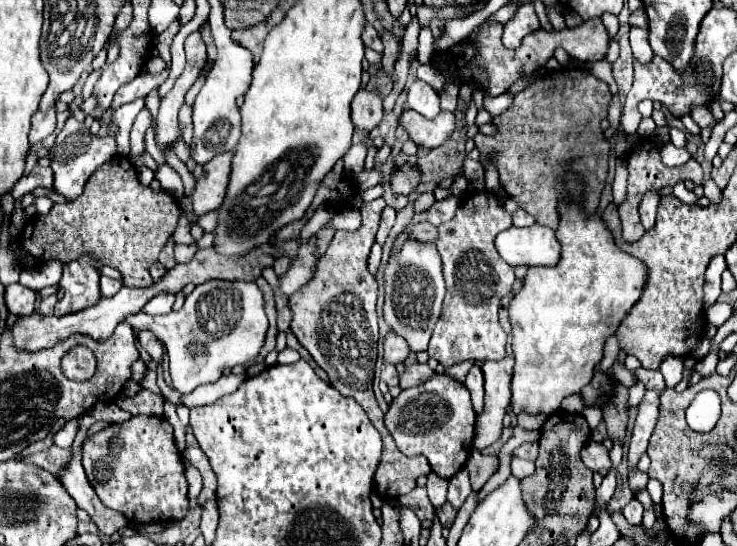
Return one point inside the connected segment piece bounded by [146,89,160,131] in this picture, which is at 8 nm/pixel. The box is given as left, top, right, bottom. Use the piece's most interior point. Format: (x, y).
(152, 102)

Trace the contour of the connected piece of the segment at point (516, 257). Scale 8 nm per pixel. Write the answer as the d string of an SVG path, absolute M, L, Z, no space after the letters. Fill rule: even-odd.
M536 223L532 227L510 227L498 233L494 241L500 257L510 265L552 267L560 261L560 241L552 229Z

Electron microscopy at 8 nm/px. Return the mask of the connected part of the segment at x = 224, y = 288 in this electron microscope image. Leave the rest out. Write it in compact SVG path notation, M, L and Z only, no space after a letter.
M208 281L198 285L178 313L126 317L134 331L148 329L166 345L170 357L172 385L180 393L192 393L198 385L214 383L222 377L222 369L238 363L254 361L264 345L268 319L264 311L264 295L252 281Z

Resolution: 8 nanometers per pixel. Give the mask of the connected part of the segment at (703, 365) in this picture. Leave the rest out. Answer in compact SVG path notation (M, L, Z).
M710 351L704 359L700 359L696 363L696 371L702 375L702 377L708 377L712 373L716 373L716 365L718 365L720 357L718 357L718 351Z

